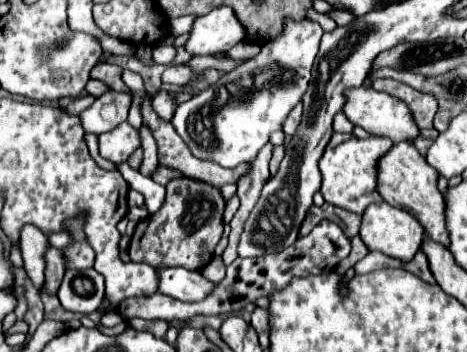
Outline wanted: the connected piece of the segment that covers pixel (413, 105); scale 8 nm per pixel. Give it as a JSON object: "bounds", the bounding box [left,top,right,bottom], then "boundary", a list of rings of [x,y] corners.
{"bounds":[372,79,436,129],"boundary":[[[378,79],[378,81],[372,83],[372,87],[376,91],[384,91],[384,93],[404,101],[408,105],[408,109],[412,111],[416,125],[420,129],[432,127],[432,121],[434,121],[434,115],[436,115],[436,101],[430,95],[424,95],[424,93],[420,93],[420,91],[408,87],[408,85],[402,85],[394,79]]]}

